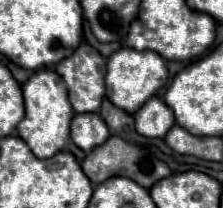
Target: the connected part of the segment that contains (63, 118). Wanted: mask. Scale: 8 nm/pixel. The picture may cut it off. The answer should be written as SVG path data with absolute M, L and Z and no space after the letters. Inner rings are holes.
M39 69L29 77L27 83L23 83L23 97L25 97L25 117L17 125L19 137L29 145L35 157L49 159L69 143L69 125L73 109L69 105L65 81L53 69Z

